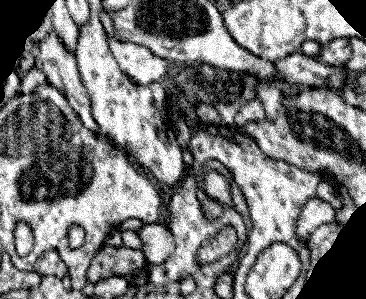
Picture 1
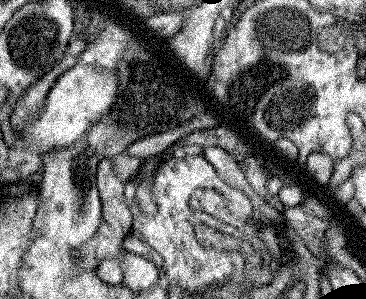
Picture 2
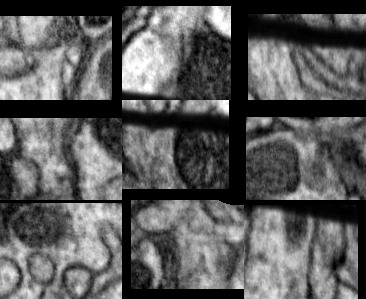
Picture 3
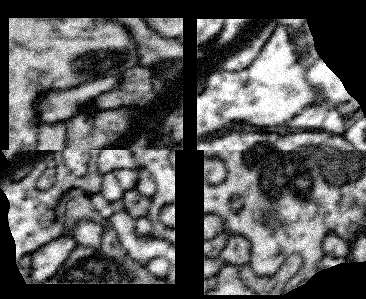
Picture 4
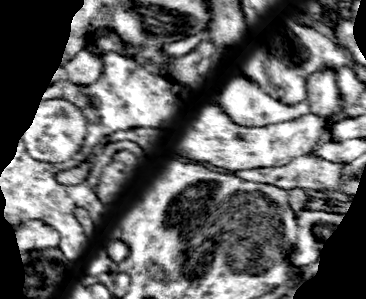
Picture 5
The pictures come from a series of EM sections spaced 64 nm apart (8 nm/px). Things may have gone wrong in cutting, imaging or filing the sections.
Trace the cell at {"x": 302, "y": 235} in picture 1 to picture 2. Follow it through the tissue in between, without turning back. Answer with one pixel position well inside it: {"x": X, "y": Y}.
{"x": 139, "y": 275}

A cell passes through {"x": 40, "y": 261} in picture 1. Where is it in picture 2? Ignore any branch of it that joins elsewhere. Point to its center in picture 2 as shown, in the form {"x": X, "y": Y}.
{"x": 319, "y": 168}

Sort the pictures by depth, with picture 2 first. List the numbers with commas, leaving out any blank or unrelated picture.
2, 3, 4, 5, 1

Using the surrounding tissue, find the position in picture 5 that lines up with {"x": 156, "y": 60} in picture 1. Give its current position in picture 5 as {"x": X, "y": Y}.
{"x": 242, "y": 88}

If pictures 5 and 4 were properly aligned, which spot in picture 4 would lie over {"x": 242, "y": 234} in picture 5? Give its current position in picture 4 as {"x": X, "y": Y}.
{"x": 324, "y": 156}

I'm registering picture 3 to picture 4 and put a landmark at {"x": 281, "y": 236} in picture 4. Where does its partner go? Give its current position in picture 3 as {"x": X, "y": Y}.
{"x": 79, "y": 234}

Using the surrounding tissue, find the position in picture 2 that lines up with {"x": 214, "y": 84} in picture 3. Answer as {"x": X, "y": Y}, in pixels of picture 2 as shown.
{"x": 149, "y": 108}

